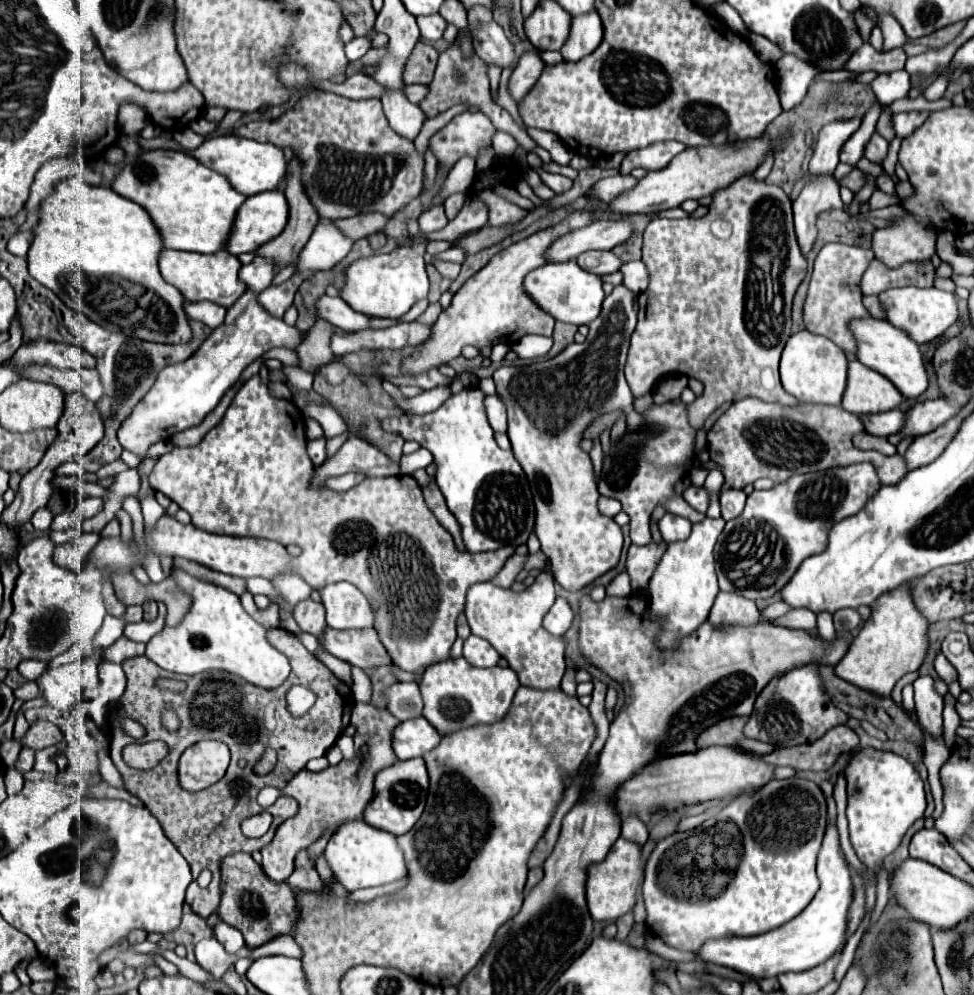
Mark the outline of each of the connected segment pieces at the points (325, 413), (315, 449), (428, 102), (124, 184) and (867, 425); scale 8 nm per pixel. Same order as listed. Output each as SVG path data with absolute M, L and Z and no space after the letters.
M309 404L305 410L303 410L309 418L317 420L323 428L323 434L325 438L333 438L333 436L339 436L347 430L347 424L343 422L343 418L331 408L331 406L317 406L317 404Z
M315 438L307 442L307 452L309 458L315 466L321 466L325 462L325 438Z
M455 40L445 52L441 52L439 64L437 64L437 70L435 70L435 76L433 76L433 80L431 80L431 84L429 84L427 88L429 88L427 96L419 102L419 108L425 112L427 118L433 118L433 116L437 116L439 112L445 112L447 108L451 108L451 106L455 106L455 104L477 106L479 110L483 110L483 112L491 118L491 122L495 124L497 130L503 130L503 132L511 134L511 136L517 140L517 144L519 144L521 148L525 148L527 152L533 152L533 148L537 148L537 142L529 138L527 130L525 130L523 126L519 126L519 124L511 118L511 114L509 114L507 110L503 110L501 106L493 104L491 92L489 92L487 64L485 64L477 54L473 54L471 58L465 58L463 52L461 52L461 48L459 48L459 40Z
M149 150L127 162L111 188L147 210L157 226L163 248L213 254L223 250L231 224L245 198L221 174L177 150Z
M895 408L891 412L879 412L879 414L867 414L867 416L859 416L863 428L867 430L867 434L875 434L875 436L889 436L893 432L897 432L899 428L903 428L905 424L905 412Z

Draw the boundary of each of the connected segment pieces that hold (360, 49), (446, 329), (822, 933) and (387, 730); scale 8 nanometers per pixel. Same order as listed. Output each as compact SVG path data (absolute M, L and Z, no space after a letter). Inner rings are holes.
M355 37L349 44L345 44L345 52L347 52L347 58L349 60L359 60L368 51L370 45L368 43L368 37Z
M585 210L579 212L569 212L567 220L531 234L529 238L511 244L509 248L501 250L495 254L485 268L481 268L477 274L473 274L453 296L453 302L447 310L439 314L439 320L433 324L433 334L431 338L421 344L413 356L405 358L403 370L405 374L419 374L429 368L439 368L441 364L457 358L461 354L461 348L465 344L471 344L475 348L483 346L493 346L495 342L505 342L505 344L516 343L525 334L541 334L541 336L551 336L553 334L553 324L555 320L547 316L535 302L523 292L523 276L531 272L533 268L539 268L545 262L543 254L545 248L553 244L561 234L567 234L575 228L583 228L591 224L593 216Z
M827 826L823 846L817 858L817 876L821 888L817 890L811 904L791 922L769 930L767 934L749 936L749 938L713 938L707 940L695 954L703 962L713 962L719 966L733 968L751 978L773 978L785 972L801 972L809 970L835 954L835 950L843 944L845 928L847 928L847 910L853 898L851 876L847 870L847 862L843 858L839 846L839 834L835 826Z
M355 704L355 708L351 710L351 724L355 726L353 738L347 734L341 734L337 740L343 760L349 760L349 762L339 762L337 766L325 768L321 772L301 770L281 790L281 793L293 796L299 802L299 812L293 818L285 820L277 828L273 840L265 848L261 848L261 868L275 882L285 882L289 878L287 884L291 884L293 890L301 888L301 890L315 893L323 890L323 882L315 870L315 864L309 858L309 852L301 848L309 848L317 838L321 838L325 830L329 828L337 830L343 822L361 818L365 804L373 796L375 772L379 772L383 766L389 766L397 760L397 756L391 750L391 730L399 722L385 708L377 710L371 704ZM353 740L355 740L355 756L353 756ZM293 860L295 860L295 872L293 872Z

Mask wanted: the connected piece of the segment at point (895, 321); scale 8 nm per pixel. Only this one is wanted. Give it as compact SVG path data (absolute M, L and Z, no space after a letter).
M915 286L893 288L893 290L879 294L879 304L885 312L885 318L895 328L907 332L907 336L913 338L913 342L917 342L917 344L925 344L925 342L935 340L957 320L955 294L943 292L935 286L931 286L931 288L915 288Z

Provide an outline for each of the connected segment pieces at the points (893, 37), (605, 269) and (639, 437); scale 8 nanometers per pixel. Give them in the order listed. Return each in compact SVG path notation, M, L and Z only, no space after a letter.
M881 14L877 26L883 30L883 38L885 38L885 48L891 50L895 46L903 46L907 42L907 36L903 32L903 28L899 26L899 22L889 16L889 14Z
M583 252L581 256L577 256L577 264L583 270L601 276L617 272L623 262L613 252Z
M669 402L663 406L653 404L643 418L649 424L665 428L659 436L649 436L649 432L627 432L617 444L611 444L611 456L605 458L605 468L599 478L599 494L615 498L623 504L623 512L631 518L631 540L637 546L651 542L649 516L657 504L663 504L671 514L683 516L689 522L701 522L705 514L693 510L681 496L673 494L673 484L683 478L685 462L693 456L695 430L687 422L687 412L683 402Z

